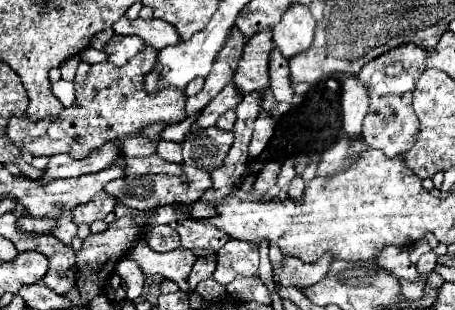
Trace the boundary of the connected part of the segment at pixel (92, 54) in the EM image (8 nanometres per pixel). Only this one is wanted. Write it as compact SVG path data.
M86 47L80 55L78 55L82 61L86 61L86 63L90 63L90 65L94 65L94 63L104 63L104 61L108 61L108 57L106 57L106 53L104 51L98 51L98 49L94 49L94 47Z

